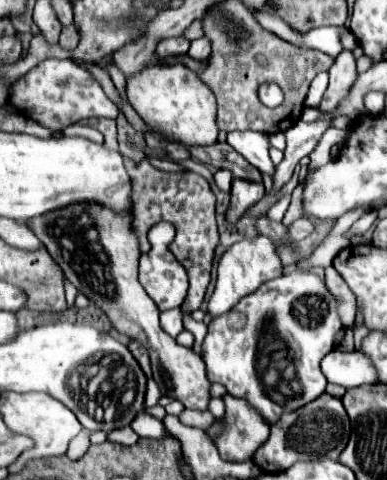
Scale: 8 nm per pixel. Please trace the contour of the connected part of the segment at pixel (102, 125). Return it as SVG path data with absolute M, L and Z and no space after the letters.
M91 118L91 120L83 120L85 126L91 126L91 128L97 128L103 136L105 136L105 142L103 146L111 148L111 150L119 150L117 148L117 126L115 126L115 120L107 120L107 118Z

